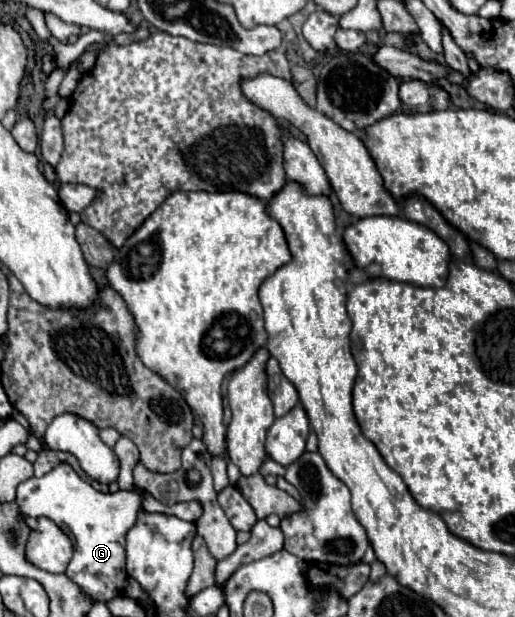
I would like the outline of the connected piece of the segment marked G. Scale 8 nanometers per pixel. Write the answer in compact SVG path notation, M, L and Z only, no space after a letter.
M58 464L42 478L30 478L18 486L16 502L26 516L46 516L74 536L76 554L66 576L82 588L90 600L112 600L124 592L126 580L126 532L142 510L142 490L98 492L80 478L70 464Z

